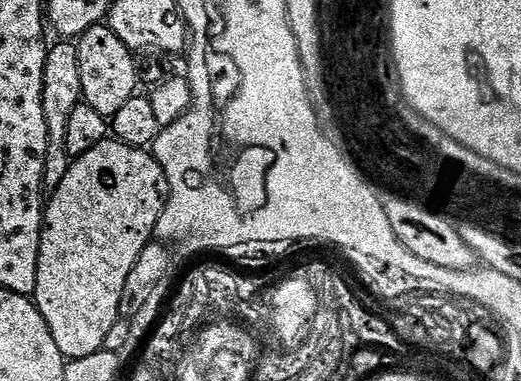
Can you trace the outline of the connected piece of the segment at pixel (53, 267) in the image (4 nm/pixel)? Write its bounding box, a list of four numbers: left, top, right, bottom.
[32,137,170,361]

